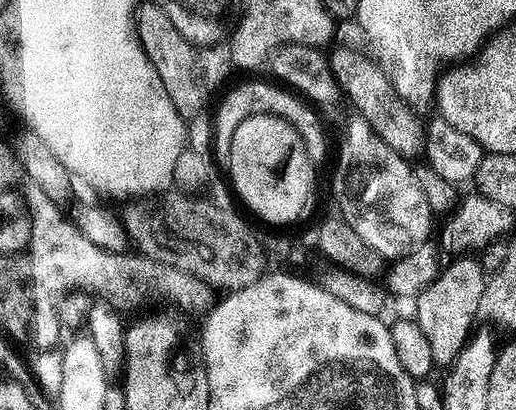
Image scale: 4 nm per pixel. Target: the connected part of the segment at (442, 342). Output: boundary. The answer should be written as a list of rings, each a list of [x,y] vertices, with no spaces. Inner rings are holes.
[[[454,258],[447,263],[438,277],[416,297],[418,313],[416,319],[420,330],[428,337],[435,365],[449,366],[454,363],[460,350],[472,335],[476,324],[476,306],[480,294],[484,294],[487,273],[483,272],[479,261],[474,258]]]

